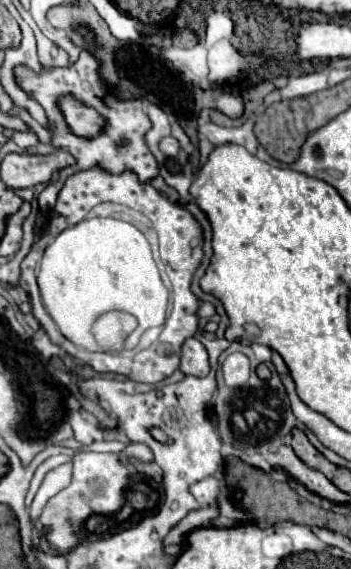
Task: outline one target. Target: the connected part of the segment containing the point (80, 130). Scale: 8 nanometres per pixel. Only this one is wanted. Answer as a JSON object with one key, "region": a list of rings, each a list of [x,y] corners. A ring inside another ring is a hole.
{"region":[[[73,95],[59,97],[57,107],[73,135],[83,137],[83,139],[93,139],[93,137],[101,135],[101,131],[105,127],[105,119],[93,107],[87,107]]]}

